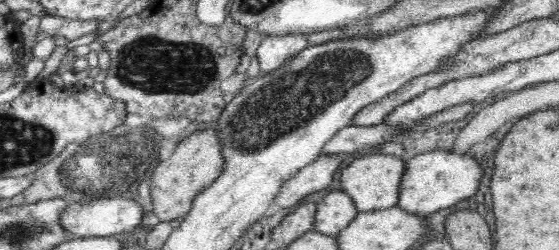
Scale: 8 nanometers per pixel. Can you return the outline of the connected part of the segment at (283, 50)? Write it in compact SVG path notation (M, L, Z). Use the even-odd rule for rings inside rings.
M307 34L268 35L263 37L256 50L261 75L277 70L293 56L305 50L305 47L309 46L307 38Z

